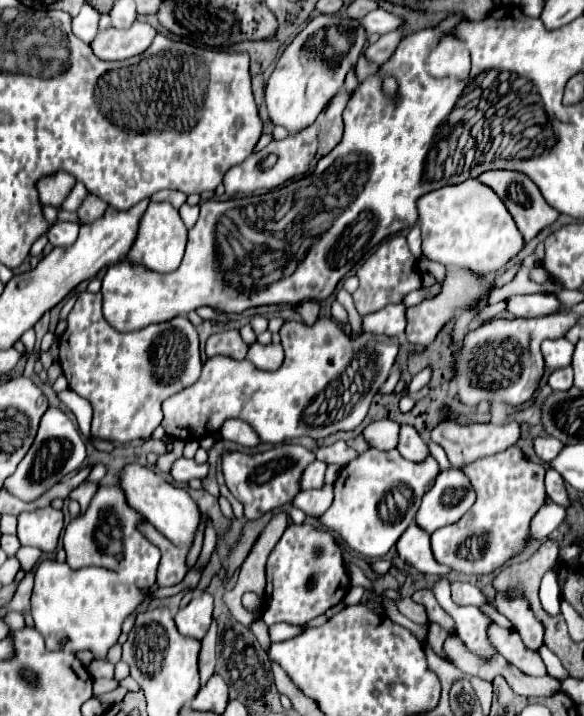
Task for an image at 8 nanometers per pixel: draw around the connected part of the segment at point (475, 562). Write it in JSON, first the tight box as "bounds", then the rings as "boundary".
{"bounds":[431,446,545,574],"boundary":[[[511,446],[503,454],[481,458],[481,460],[465,466],[463,472],[471,478],[473,488],[477,490],[477,502],[459,522],[455,522],[451,526],[443,526],[431,534],[433,556],[439,564],[451,566],[459,574],[489,574],[489,572],[501,568],[509,558],[513,558],[515,554],[519,554],[525,548],[525,540],[529,536],[529,522],[535,516],[535,512],[539,510],[539,506],[543,506],[543,502],[545,502],[545,482],[543,482],[545,468],[537,462],[525,460],[521,448]]]}

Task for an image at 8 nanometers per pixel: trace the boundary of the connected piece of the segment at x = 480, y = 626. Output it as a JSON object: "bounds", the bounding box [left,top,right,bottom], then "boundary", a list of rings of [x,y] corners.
{"bounds":[433,580,495,656],"boundary":[[[441,580],[433,586],[435,598],[441,604],[441,608],[455,620],[457,624],[457,636],[467,644],[467,648],[477,656],[491,656],[495,654],[493,646],[487,642],[487,626],[491,620],[481,614],[477,606],[459,606],[451,598],[449,580]]]}

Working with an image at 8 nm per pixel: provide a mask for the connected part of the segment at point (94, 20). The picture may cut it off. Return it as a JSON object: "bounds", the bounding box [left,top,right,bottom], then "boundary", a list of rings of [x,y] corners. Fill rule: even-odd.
{"bounds":[73,4,99,44],"boundary":[[[89,4],[81,8],[81,14],[73,18],[73,32],[87,44],[91,44],[97,36],[97,24],[99,24],[99,12],[93,10]]]}

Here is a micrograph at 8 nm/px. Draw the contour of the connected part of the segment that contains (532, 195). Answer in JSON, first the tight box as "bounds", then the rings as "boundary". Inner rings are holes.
{"bounds":[479,170,559,242],"boundary":[[[489,170],[489,172],[483,172],[483,174],[479,176],[479,180],[481,180],[483,184],[487,184],[489,188],[493,188],[493,190],[501,196],[501,200],[503,200],[505,206],[509,208],[509,212],[511,212],[511,216],[513,216],[513,220],[515,220],[519,232],[523,234],[525,242],[533,240],[543,228],[547,228],[547,226],[551,226],[553,222],[557,222],[557,218],[559,218],[557,210],[553,210],[553,208],[545,202],[545,198],[541,196],[541,190],[537,188],[537,184],[535,184],[529,176],[525,176],[525,174],[521,174],[521,172],[515,172],[515,170]]]}

